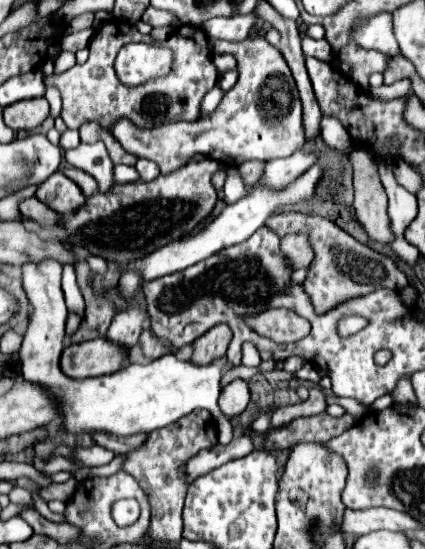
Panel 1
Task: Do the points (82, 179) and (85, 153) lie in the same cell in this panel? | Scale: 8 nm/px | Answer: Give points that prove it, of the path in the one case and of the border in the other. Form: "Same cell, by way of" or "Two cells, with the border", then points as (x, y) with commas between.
Two cells, with the border (66, 165), (69, 167), (73, 167), (73, 169), (78, 169), (87, 172), (98, 183), (99, 191)

